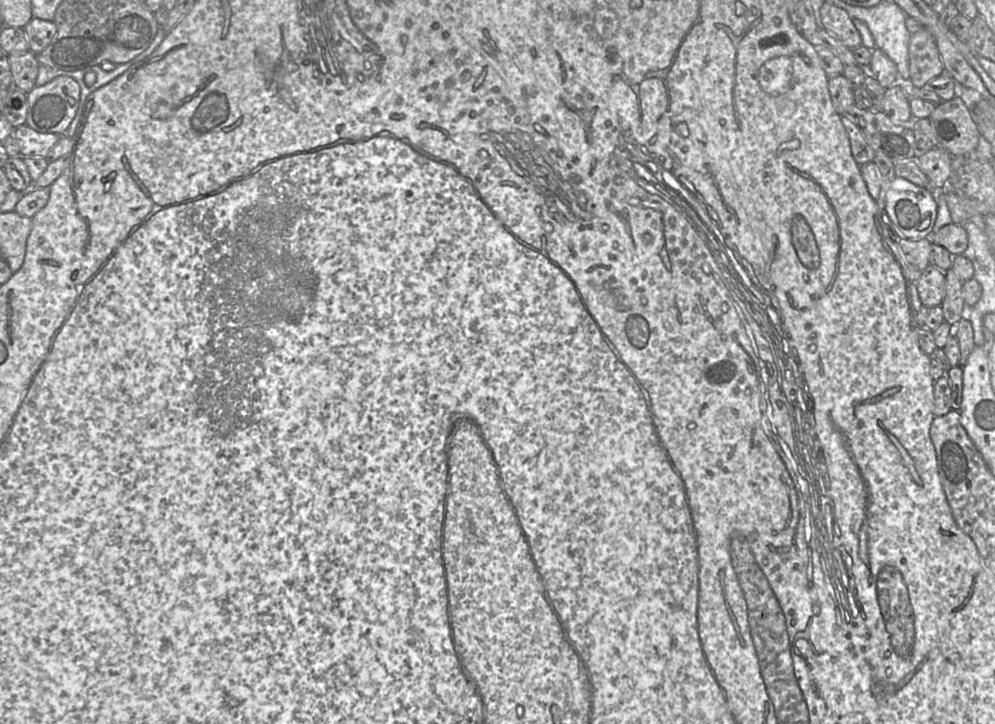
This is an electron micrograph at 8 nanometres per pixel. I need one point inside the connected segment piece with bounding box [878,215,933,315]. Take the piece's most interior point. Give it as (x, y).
(913, 256)

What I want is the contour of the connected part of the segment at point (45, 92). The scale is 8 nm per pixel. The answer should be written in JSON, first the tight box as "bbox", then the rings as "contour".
{"bbox":[25,76,80,134],"contour":[[[60,76],[27,94],[25,125],[39,133],[64,134],[74,120],[80,104],[79,83]]]}

